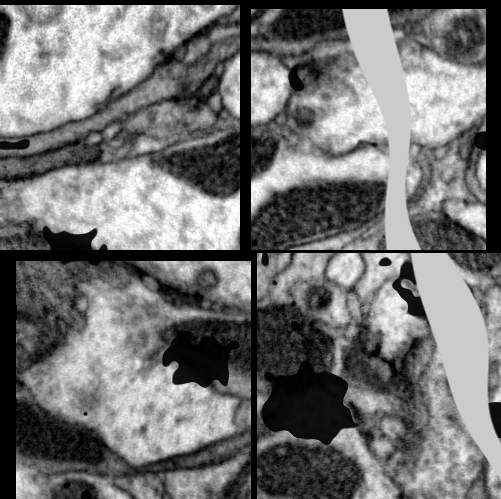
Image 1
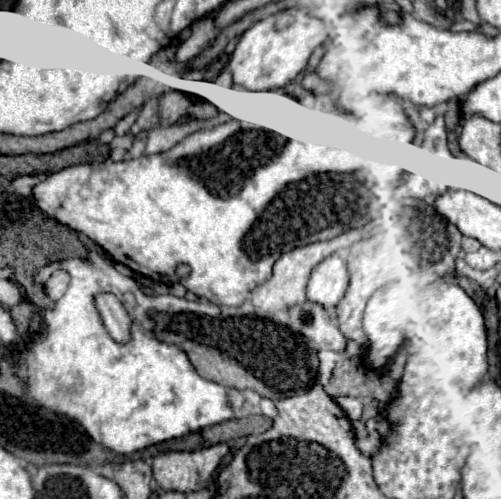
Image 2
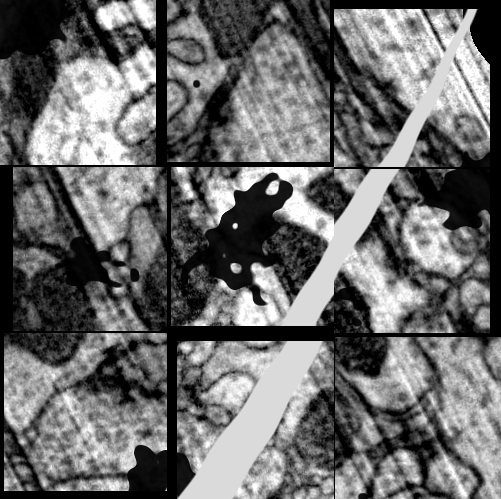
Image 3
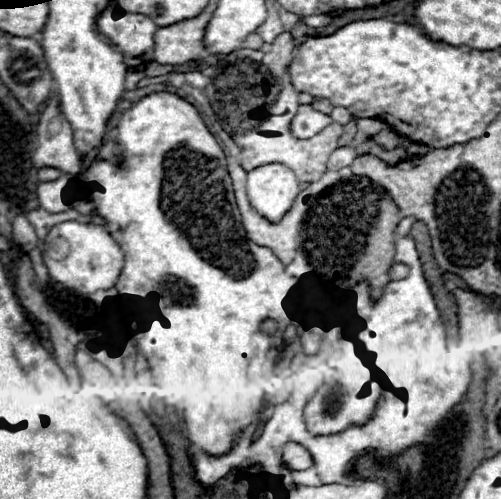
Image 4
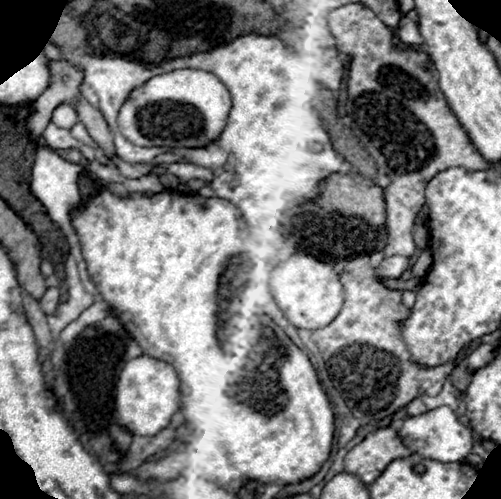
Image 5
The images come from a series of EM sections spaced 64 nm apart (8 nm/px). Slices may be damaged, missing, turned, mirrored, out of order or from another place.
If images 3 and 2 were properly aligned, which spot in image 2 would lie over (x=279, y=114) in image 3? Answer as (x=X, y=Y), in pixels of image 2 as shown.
(x=137, y=206)

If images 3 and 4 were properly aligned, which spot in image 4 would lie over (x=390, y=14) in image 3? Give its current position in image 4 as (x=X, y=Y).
(x=94, y=475)

